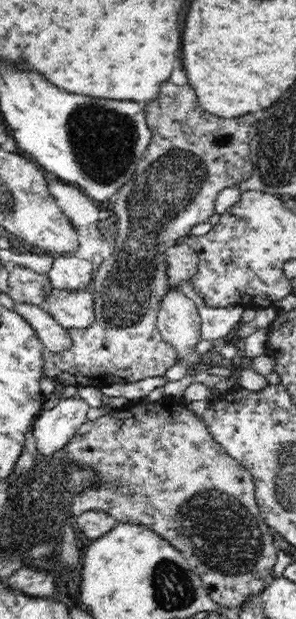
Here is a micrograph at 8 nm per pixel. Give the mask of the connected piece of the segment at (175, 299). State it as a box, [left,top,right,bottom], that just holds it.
[157,288,202,368]

